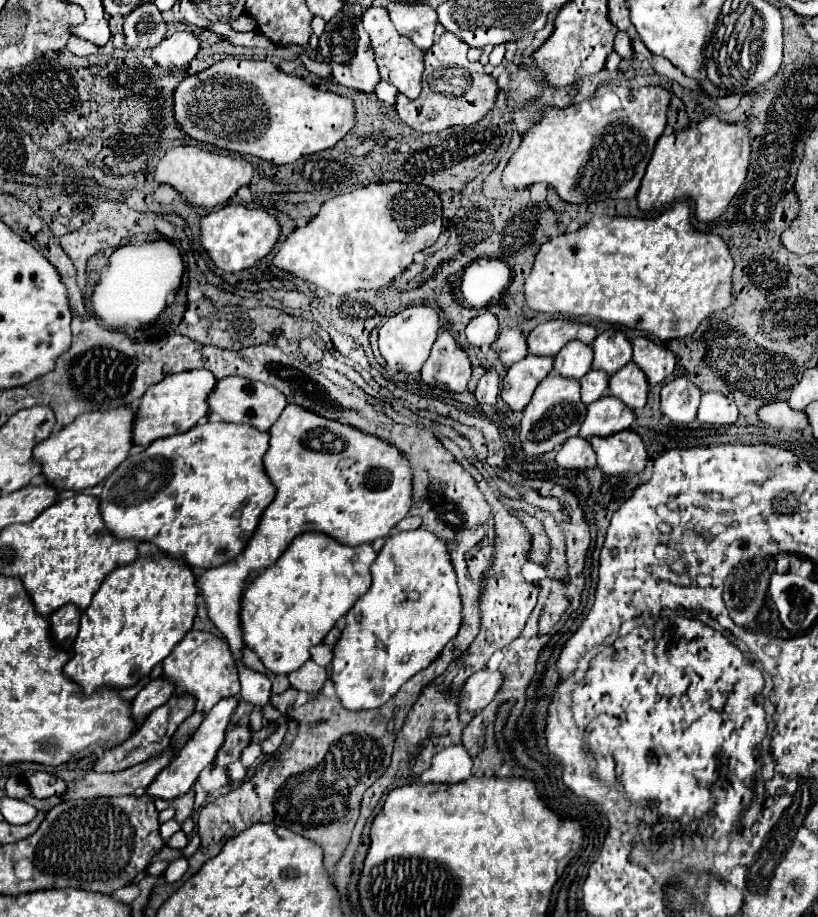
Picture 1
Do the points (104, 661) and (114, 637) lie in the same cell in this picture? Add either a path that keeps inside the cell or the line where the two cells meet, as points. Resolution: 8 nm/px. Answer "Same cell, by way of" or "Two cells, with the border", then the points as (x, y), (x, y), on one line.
Same cell, by way of (113, 649)

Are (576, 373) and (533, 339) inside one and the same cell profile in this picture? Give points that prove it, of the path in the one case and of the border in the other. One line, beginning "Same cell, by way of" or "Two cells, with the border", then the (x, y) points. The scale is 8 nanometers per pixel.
Two cells, with the border (554, 357), (558, 355), (558, 352), (567, 343), (570, 343), (570, 340), (581, 340), (586, 344), (591, 344)

